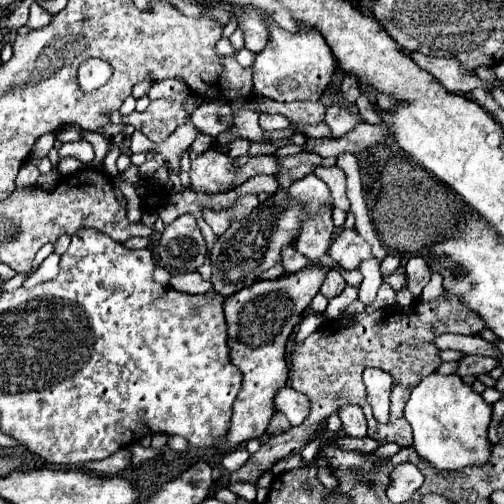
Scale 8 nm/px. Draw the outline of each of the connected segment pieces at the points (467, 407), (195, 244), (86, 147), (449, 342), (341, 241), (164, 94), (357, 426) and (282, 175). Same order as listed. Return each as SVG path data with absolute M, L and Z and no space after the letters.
M438 372L420 380L412 390L404 408L404 416L414 430L414 448L418 456L426 458L438 470L460 470L466 466L480 466L490 456L486 428L490 424L492 406L482 400L460 376L442 376Z
M192 214L168 224L154 246L156 264L170 272L192 272L206 258L206 242Z
M86 140L68 142L68 144L62 144L62 148L58 150L58 160L64 160L68 156L70 158L78 158L82 164L88 164L94 158L94 150L92 150L92 146Z
M440 334L432 342L440 350L458 350L462 354L482 354L498 358L500 350L496 350L490 342L482 340L480 336L464 336L464 334Z
M342 228L332 246L330 246L330 256L346 270L354 270L362 260L372 258L372 250L368 254L368 242L356 232L356 230L346 230Z
M160 80L160 84L152 84L148 96L150 100L156 98L168 98L168 100L184 100L188 94L192 94L188 90L188 86L180 80Z
M342 404L340 410L338 410L338 416L342 420L342 428L346 432L346 436L366 436L366 418L364 418L364 412L358 404Z
M302 152L302 154L296 154L296 156L284 156L280 158L282 162L282 170L276 174L280 186L288 186L294 178L302 178L310 172L314 172L314 168L318 164L322 166L332 166L336 164L334 158L322 158L314 152Z

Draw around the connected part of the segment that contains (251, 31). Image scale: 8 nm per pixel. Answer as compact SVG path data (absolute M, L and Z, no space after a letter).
M244 10L238 16L238 28L244 32L244 48L248 48L250 52L256 54L256 52L260 52L266 46L268 28L258 18L258 14L254 14L252 10Z

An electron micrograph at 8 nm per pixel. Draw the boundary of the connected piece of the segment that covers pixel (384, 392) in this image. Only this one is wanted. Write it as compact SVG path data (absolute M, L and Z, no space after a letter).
M366 368L364 384L366 384L366 392L368 392L368 404L372 406L374 416L382 418L382 422L388 422L392 376L378 368Z

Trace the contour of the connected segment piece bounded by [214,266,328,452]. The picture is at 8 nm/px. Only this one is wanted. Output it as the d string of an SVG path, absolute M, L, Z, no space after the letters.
M310 266L302 272L284 274L276 280L254 282L252 286L228 296L224 300L224 314L228 324L228 348L232 362L240 368L244 380L234 402L234 412L230 418L230 428L224 438L214 442L220 452L230 452L240 444L260 438L274 414L272 396L288 380L288 366L284 360L286 340L292 328L302 320L302 310L310 304L312 296L320 290L320 284L328 268Z

